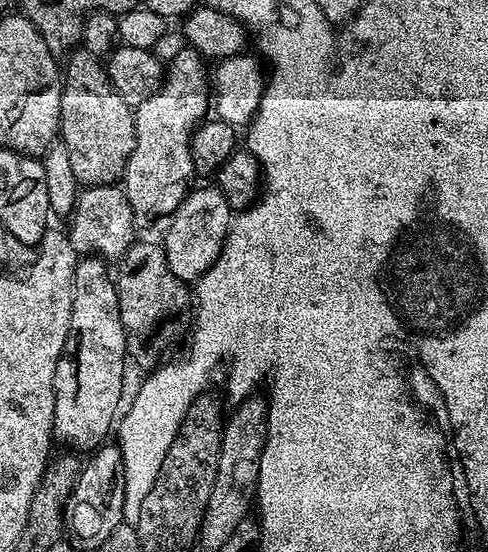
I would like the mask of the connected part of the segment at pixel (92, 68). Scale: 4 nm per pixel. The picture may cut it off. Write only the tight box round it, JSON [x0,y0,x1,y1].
[59,47,137,189]

